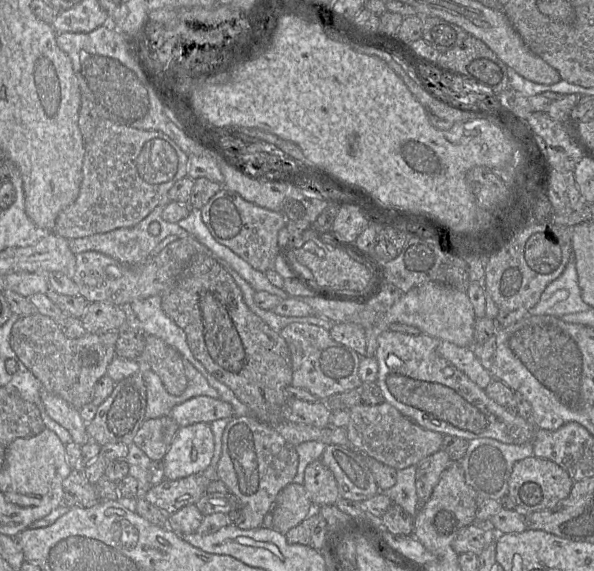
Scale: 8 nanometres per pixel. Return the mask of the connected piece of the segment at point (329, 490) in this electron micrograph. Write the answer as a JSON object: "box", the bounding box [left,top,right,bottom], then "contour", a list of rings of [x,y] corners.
{"box":[303,460,340,509],"contour":[[[321,460],[314,461],[306,467],[303,486],[314,509],[323,505],[334,505],[340,496],[333,473]]]}

